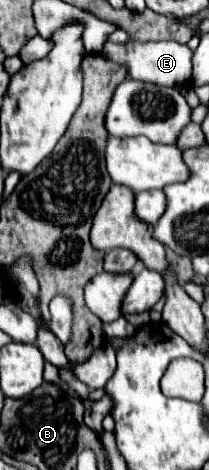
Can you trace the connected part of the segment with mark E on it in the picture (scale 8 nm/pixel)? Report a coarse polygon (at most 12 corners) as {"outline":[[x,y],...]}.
{"outline":[[111,44],[129,78],[177,86],[191,78],[187,44]]}

